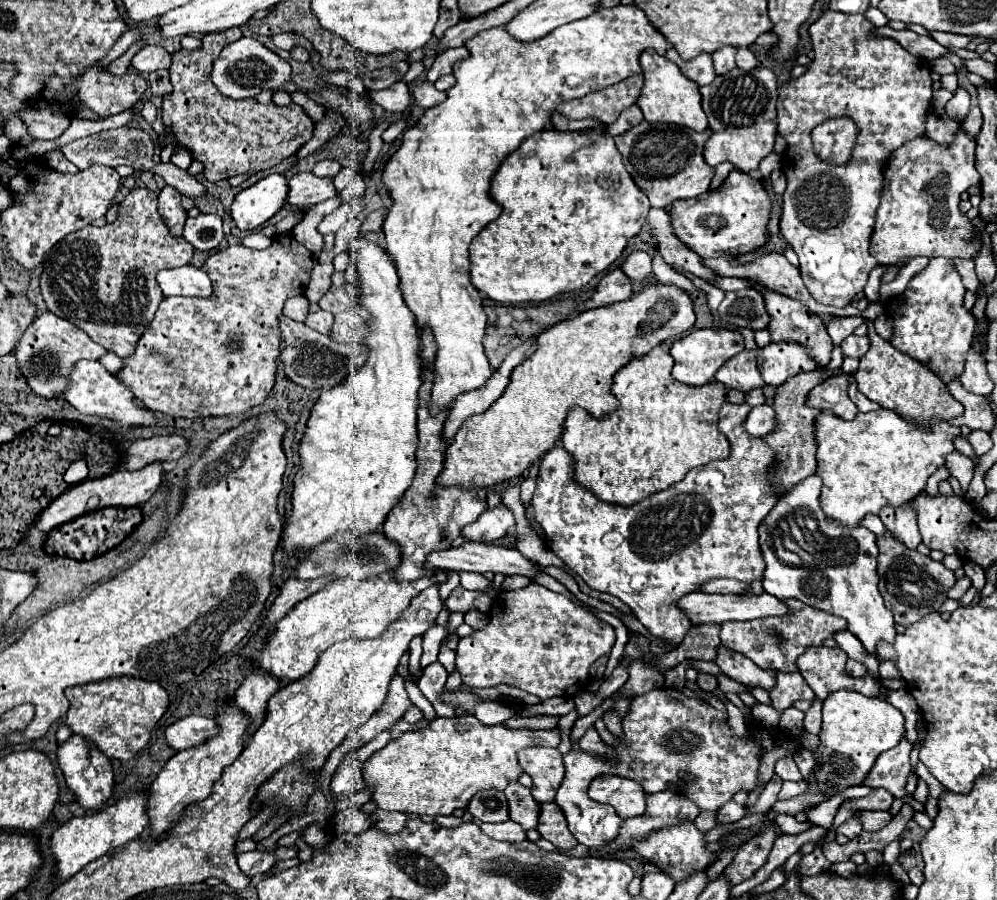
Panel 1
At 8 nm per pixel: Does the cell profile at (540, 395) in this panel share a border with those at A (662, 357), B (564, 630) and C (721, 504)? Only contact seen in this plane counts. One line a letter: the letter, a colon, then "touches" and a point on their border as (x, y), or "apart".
A: touches (612, 393)
B: apart
C: touches (545, 454)

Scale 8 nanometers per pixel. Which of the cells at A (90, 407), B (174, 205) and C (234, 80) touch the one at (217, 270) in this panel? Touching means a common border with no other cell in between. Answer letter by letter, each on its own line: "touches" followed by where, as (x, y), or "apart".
A: touches (133, 395)
B: apart
C: apart

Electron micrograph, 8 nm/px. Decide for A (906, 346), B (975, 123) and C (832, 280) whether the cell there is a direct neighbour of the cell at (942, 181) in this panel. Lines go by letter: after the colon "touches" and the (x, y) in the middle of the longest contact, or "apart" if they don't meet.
A: touches (941, 256)
B: touches (967, 132)
C: touches (880, 195)

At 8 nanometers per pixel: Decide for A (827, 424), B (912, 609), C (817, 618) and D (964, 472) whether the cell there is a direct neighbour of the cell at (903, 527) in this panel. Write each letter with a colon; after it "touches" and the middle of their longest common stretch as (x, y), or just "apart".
A: touches (891, 506)
B: touches (898, 541)
C: apart
D: apart

